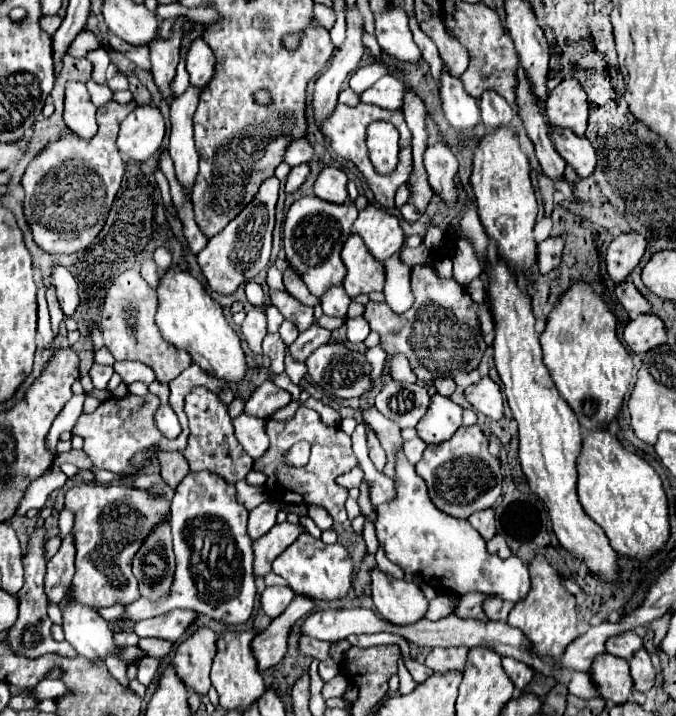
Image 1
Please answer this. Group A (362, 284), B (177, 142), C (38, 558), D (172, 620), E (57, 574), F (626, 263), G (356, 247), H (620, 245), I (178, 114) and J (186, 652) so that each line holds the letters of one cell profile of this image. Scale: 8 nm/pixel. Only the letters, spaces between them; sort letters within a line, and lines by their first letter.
A G
B I
C
D
E
F H
J

